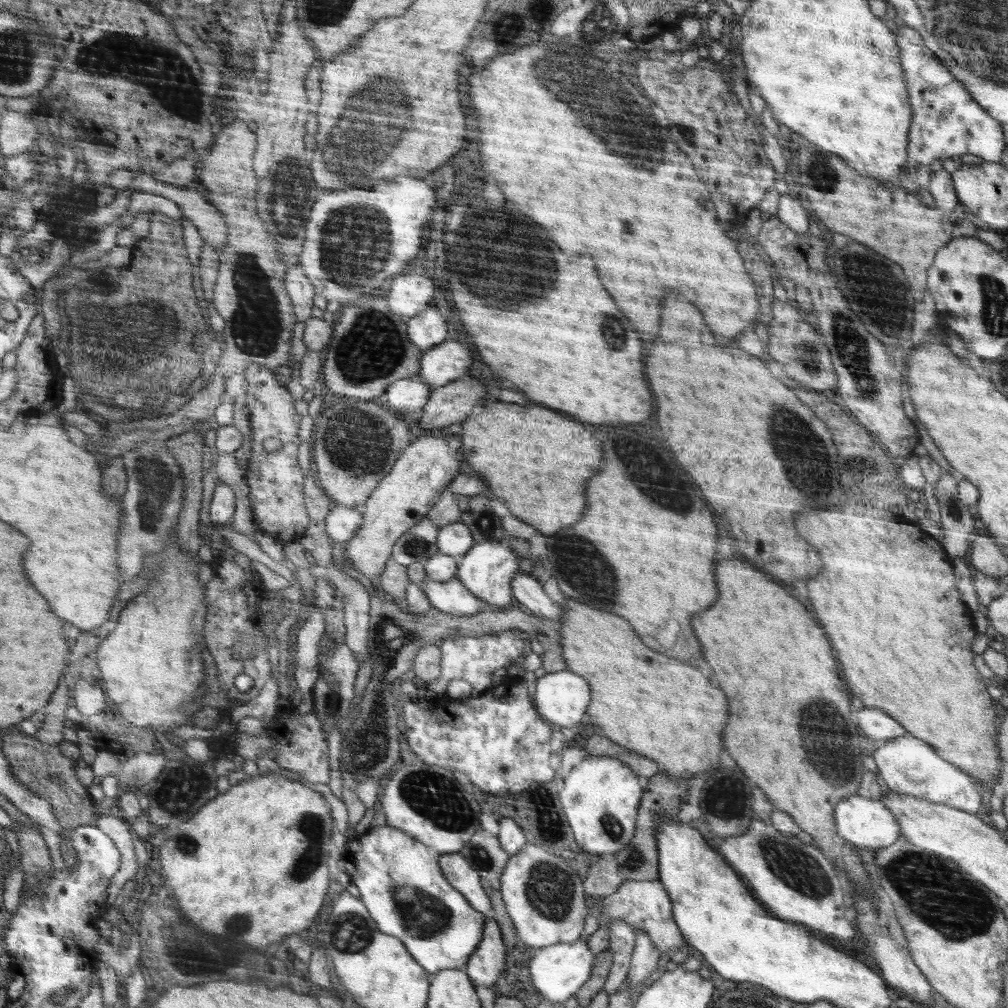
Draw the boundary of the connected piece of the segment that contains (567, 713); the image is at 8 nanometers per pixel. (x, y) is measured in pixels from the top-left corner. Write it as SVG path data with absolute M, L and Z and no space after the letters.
M567 669L531 679L541 718L555 726L580 723L591 701L586 680Z

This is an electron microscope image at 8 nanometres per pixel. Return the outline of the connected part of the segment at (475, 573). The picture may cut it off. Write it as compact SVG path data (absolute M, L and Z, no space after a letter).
M482 542L475 544L459 560L455 577L461 579L473 594L484 599L491 609L502 608L512 600L512 580L517 576L518 570L518 558L514 552L504 548L500 542Z

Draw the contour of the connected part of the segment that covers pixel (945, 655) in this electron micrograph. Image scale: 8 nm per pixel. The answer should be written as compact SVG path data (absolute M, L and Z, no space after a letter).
M848 504L848 506L832 506L826 510L814 510L814 512L802 512L796 514L794 520L804 520L808 524L796 524L796 532L806 538L806 542L810 542L812 546L816 546L816 550L820 552L822 558L822 572L818 574L818 584L808 586L808 596L816 608L816 614L826 630L826 636L830 640L830 644L834 646L834 650L838 652L836 658L840 660L844 678L852 690L852 694L856 698L860 698L866 706L874 706L884 710L886 714L890 714L892 718L896 718L910 734L914 734L916 738L932 744L936 748L936 752L945 758L948 762L955 764L959 769L962 769L966 774L969 774L974 780L980 780L984 784L992 782L992 780L1000 780L999 766L1001 765L1000 751L997 747L998 727L996 722L996 707L993 704L992 697L987 692L984 677L976 671L972 660L972 642L976 636L977 630L973 625L971 610L965 605L961 599L956 584L954 584L954 570L952 570L952 559L949 558L947 552L940 543L940 540L934 539L925 531L922 531L915 520L909 518L904 522L898 520L890 520L886 516L882 516L882 510L872 508L872 506L860 506L860 504Z

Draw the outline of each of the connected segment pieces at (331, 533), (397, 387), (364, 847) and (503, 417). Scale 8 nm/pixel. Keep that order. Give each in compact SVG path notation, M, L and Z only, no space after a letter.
M338 503L326 515L326 534L336 543L345 545L357 533L363 518L360 507L348 508Z
M419 373L402 381L393 382L376 402L387 407L398 416L413 418L423 406L428 404L434 389L425 383Z
M386 825L371 828L362 835L352 835L345 848L338 856L344 860L349 880L354 886L358 886L359 896L377 926L386 934L401 939L409 953L431 973L464 968L466 961L483 941L486 919L483 913L444 877L442 867L438 863L441 855L433 847L426 846L413 835L406 834L406 831Z
M486 404L480 414L472 414L464 422L462 432L464 458L472 470L476 470L490 490L508 502L508 510L522 522L534 526L542 534L554 534L580 520L586 498L584 486L602 464L600 442L580 424L558 416L556 412L540 406L518 406L518 404Z

